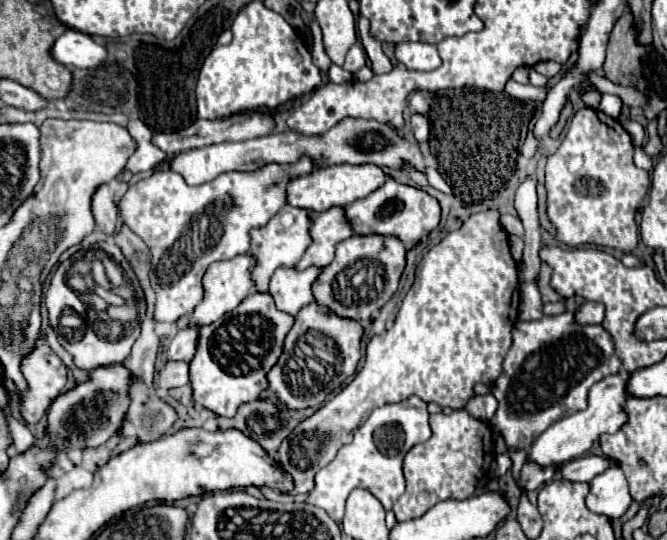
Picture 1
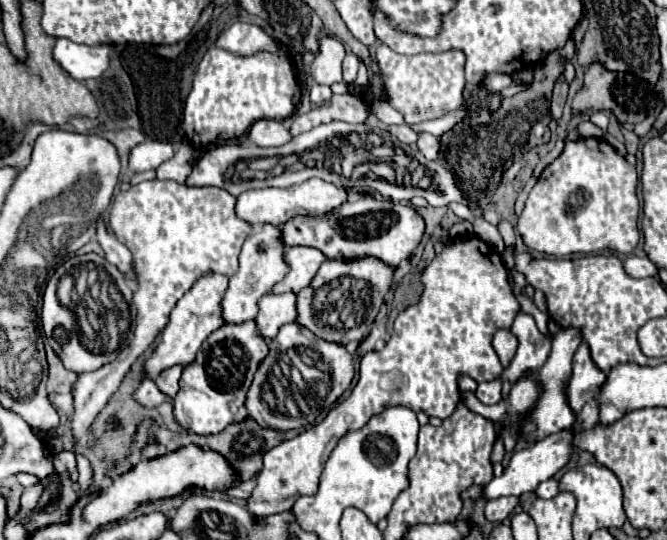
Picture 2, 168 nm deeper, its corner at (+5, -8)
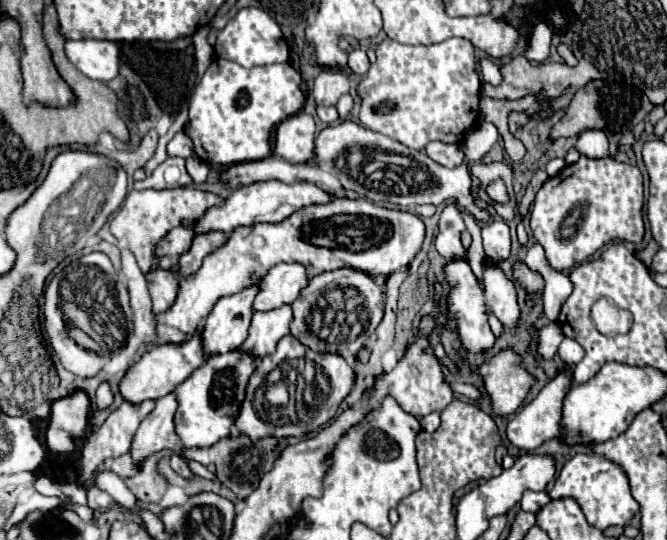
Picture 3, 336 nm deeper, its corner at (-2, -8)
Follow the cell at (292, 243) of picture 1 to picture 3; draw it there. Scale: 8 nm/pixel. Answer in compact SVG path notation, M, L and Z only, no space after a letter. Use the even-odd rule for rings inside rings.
M252 285L236 295L222 297L214 305L212 313L204 321L204 331L200 335L204 361L208 361L212 355L238 349L244 343L254 313L252 301L256 293L258 285Z

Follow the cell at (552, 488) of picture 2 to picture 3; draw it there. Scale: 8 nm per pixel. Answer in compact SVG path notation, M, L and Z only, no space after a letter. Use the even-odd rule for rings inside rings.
M526 491L524 497L522 497L522 501L520 501L520 507L522 507L524 511L538 513L540 507L544 507L548 501L550 501L550 497L548 497L546 491L538 491L538 493L536 493L536 491Z

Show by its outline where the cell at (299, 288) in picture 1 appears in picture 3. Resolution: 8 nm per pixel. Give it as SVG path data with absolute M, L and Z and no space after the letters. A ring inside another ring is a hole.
M284 305L272 311L256 311L252 317L252 325L248 329L248 337L240 347L242 353L252 353L258 361L268 353L276 351L276 343L290 333L288 325L292 321L292 307Z

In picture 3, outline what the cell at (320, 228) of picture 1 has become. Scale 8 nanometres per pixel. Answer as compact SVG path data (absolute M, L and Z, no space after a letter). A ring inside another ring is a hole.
M300 263L274 265L260 281L254 299L254 311L272 311L280 305L292 305L300 291L308 285L306 267Z

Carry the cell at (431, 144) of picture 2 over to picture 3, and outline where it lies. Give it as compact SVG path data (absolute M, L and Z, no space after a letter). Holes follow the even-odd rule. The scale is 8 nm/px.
M438 141L426 147L426 155L442 167L456 167L456 165L462 165L464 161L464 153L460 145L446 145Z

